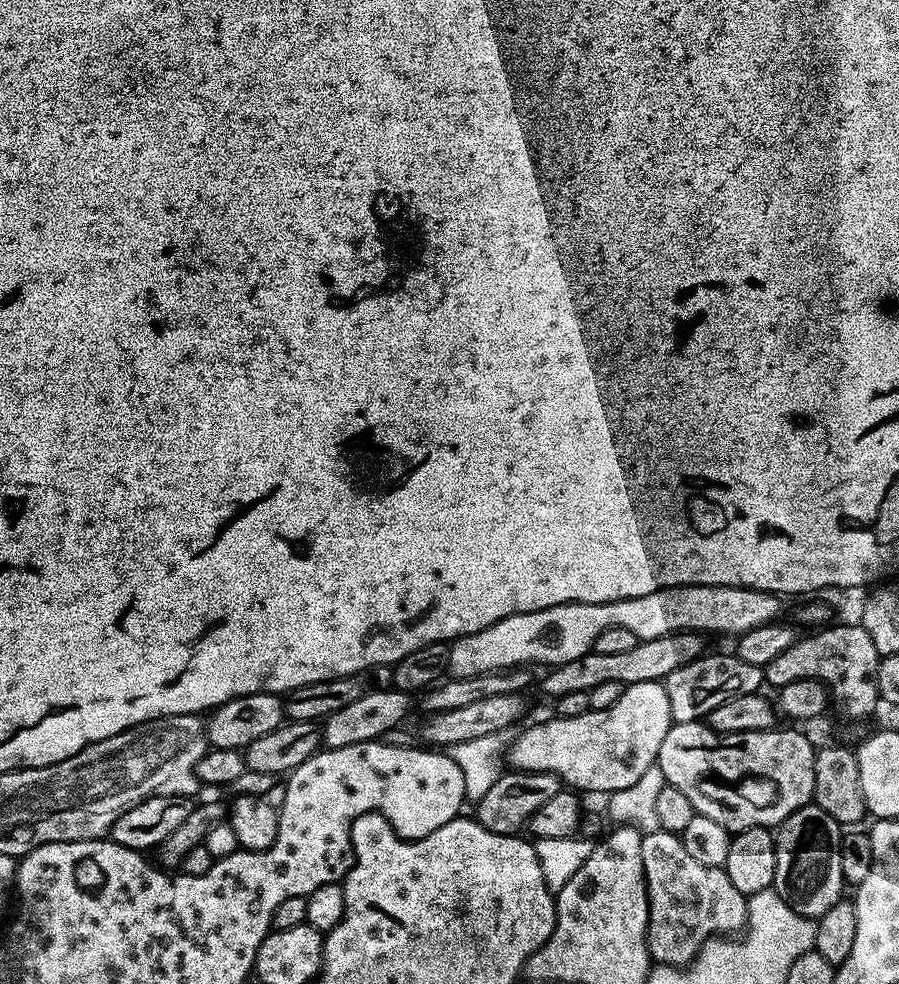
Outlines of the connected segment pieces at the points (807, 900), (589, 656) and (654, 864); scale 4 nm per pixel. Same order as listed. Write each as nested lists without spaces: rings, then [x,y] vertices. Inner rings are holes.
[[[811,802],[785,818],[778,825],[778,831],[774,836],[776,842],[775,892],[800,915],[818,918],[822,914],[826,914],[826,910],[830,906],[841,903],[840,891],[846,888],[846,881],[842,874],[842,858],[840,857],[841,824],[834,818],[830,818],[830,814],[826,814],[826,810],[822,810],[815,802]]]
[[[671,632],[662,638],[642,640],[630,650],[619,654],[600,654],[596,651],[587,652],[581,660],[571,660],[565,664],[555,665],[544,676],[544,688],[552,698],[562,694],[574,694],[574,690],[591,692],[602,682],[620,682],[625,686],[638,682],[659,680],[663,682],[674,670],[696,660],[701,655],[699,632]]]
[[[644,832],[643,838],[642,866],[648,887],[648,954],[657,965],[687,965],[695,959],[705,940],[745,927],[746,897],[730,882],[723,868],[694,862],[675,832]]]

